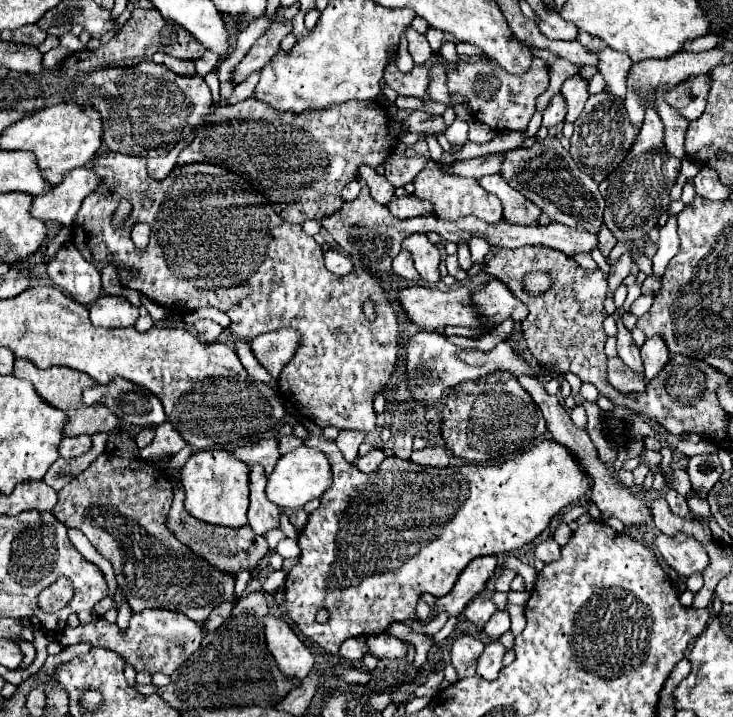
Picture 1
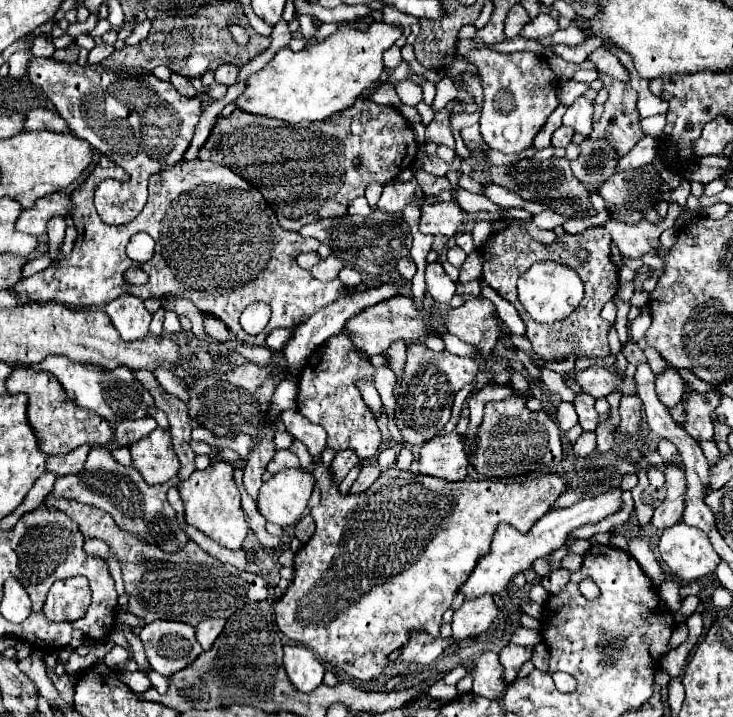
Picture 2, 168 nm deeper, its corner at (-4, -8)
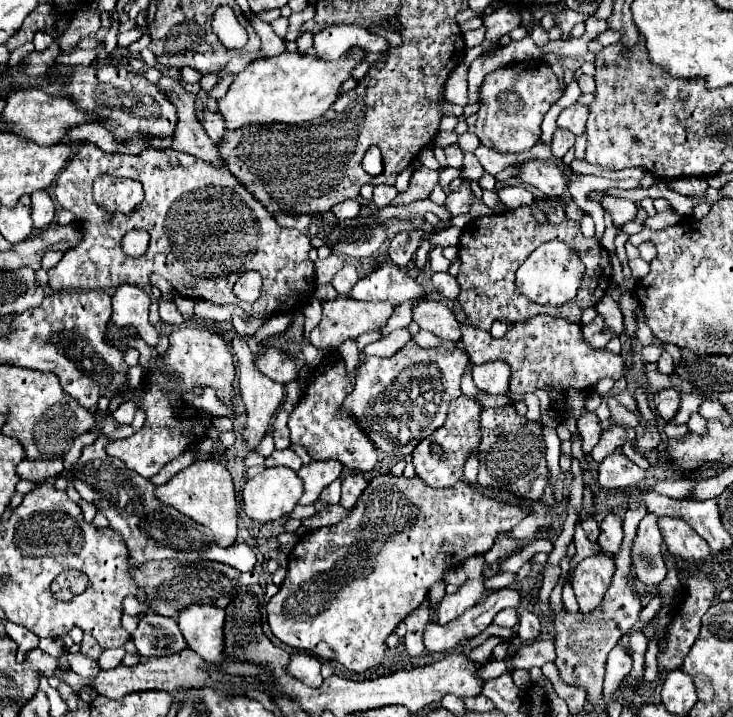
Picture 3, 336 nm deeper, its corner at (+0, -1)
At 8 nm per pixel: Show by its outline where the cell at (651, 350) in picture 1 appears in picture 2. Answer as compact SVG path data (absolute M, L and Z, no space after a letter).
M668 368L662 376L656 376L656 394L666 408L678 406L678 400L682 400L684 394L684 382L676 368Z

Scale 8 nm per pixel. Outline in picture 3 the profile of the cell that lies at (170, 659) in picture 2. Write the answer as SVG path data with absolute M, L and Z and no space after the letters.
M150 613L140 619L138 629L132 635L132 641L138 653L144 657L174 655L188 647L176 619L162 617L156 613Z

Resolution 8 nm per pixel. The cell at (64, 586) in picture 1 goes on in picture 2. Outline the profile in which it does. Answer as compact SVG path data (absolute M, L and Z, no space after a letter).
M74 576L52 584L44 604L48 620L78 620L90 606L90 586L86 578Z

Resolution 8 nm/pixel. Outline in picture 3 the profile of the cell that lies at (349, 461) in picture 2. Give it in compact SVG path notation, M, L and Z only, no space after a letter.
M310 461L306 467L298 471L300 479L304 481L304 495L300 497L300 505L314 503L320 495L320 491L330 485L334 479L338 479L342 473L342 463L336 461Z

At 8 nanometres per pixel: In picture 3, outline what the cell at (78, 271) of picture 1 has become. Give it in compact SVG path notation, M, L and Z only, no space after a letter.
M34 191L32 195L32 221L36 229L44 229L48 223L54 221L56 207L48 191Z

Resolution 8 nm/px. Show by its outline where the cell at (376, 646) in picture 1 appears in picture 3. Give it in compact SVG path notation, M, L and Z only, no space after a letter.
M510 587L492 591L490 595L486 595L486 599L482 599L482 603L478 603L478 607L472 607L470 611L466 611L466 615L462 615L462 619L454 619L454 623L448 623L448 625L426 623L424 647L430 653L454 649L462 641L468 641L468 639L476 637L478 633L482 633L492 623L492 619L498 611L502 611L504 607L516 609L520 603L522 601L520 601L518 591L514 591Z

